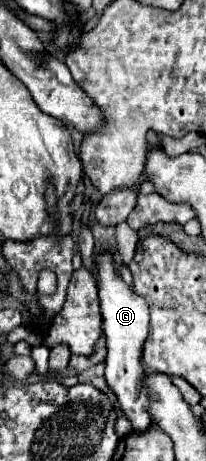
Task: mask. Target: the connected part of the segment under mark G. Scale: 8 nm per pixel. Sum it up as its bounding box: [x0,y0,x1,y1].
[99,254,149,432]

